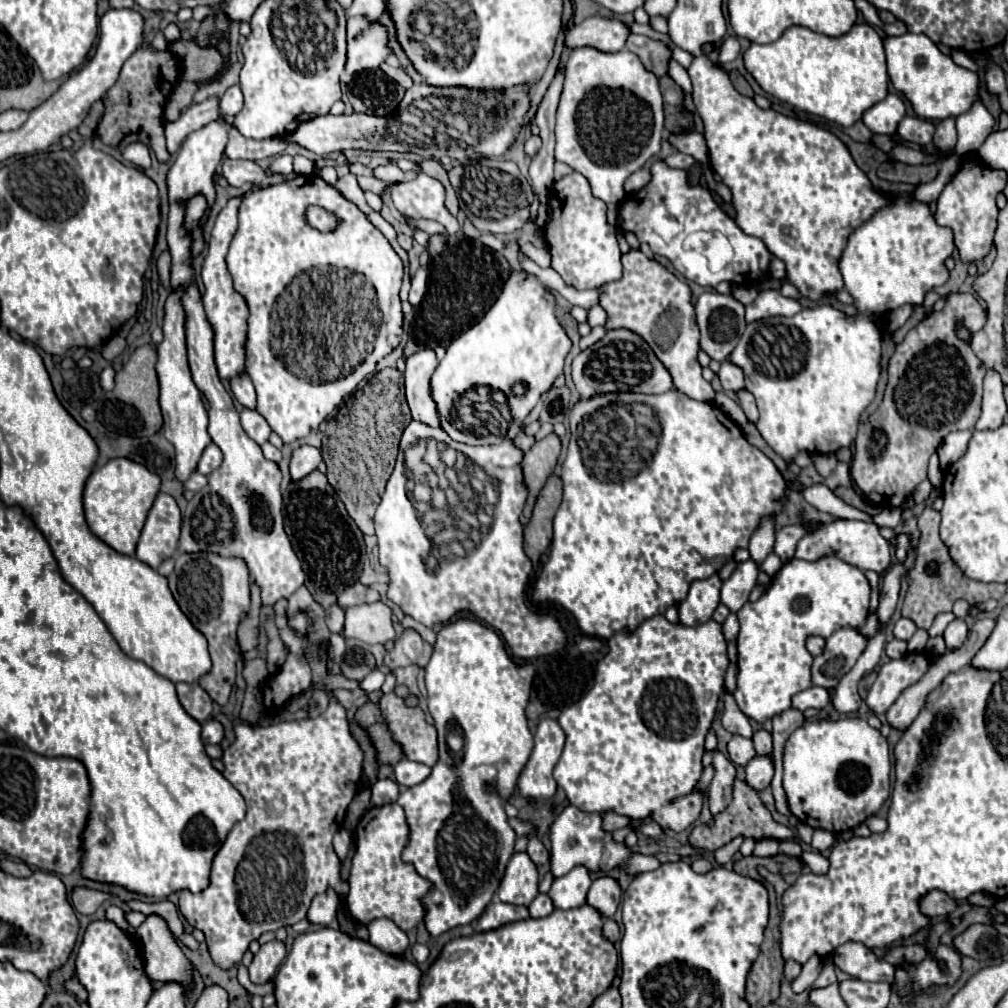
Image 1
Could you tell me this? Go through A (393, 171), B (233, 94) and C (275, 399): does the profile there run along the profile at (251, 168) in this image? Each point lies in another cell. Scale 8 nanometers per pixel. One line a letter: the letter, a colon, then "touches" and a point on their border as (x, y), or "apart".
A: apart
B: apart
C: touches (269, 184)

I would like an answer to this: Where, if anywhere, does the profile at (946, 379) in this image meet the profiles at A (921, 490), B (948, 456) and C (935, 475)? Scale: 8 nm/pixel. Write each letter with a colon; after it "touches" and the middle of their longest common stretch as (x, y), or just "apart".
A: touches (916, 486)
B: touches (951, 432)
C: touches (928, 464)

